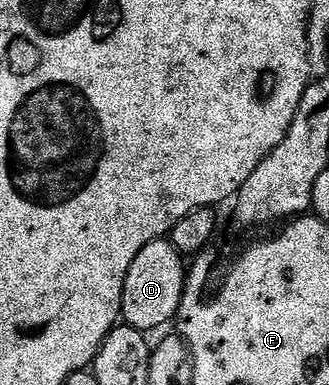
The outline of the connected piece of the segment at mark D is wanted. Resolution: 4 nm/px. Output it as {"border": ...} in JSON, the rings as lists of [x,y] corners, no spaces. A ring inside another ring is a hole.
{"border":[[[162,238],[143,246],[135,262],[131,262],[131,270],[127,270],[127,278],[123,282],[121,320],[128,327],[137,328],[146,334],[152,334],[156,328],[163,327],[168,320],[170,323],[181,305],[186,275],[186,261],[168,239]]]}

